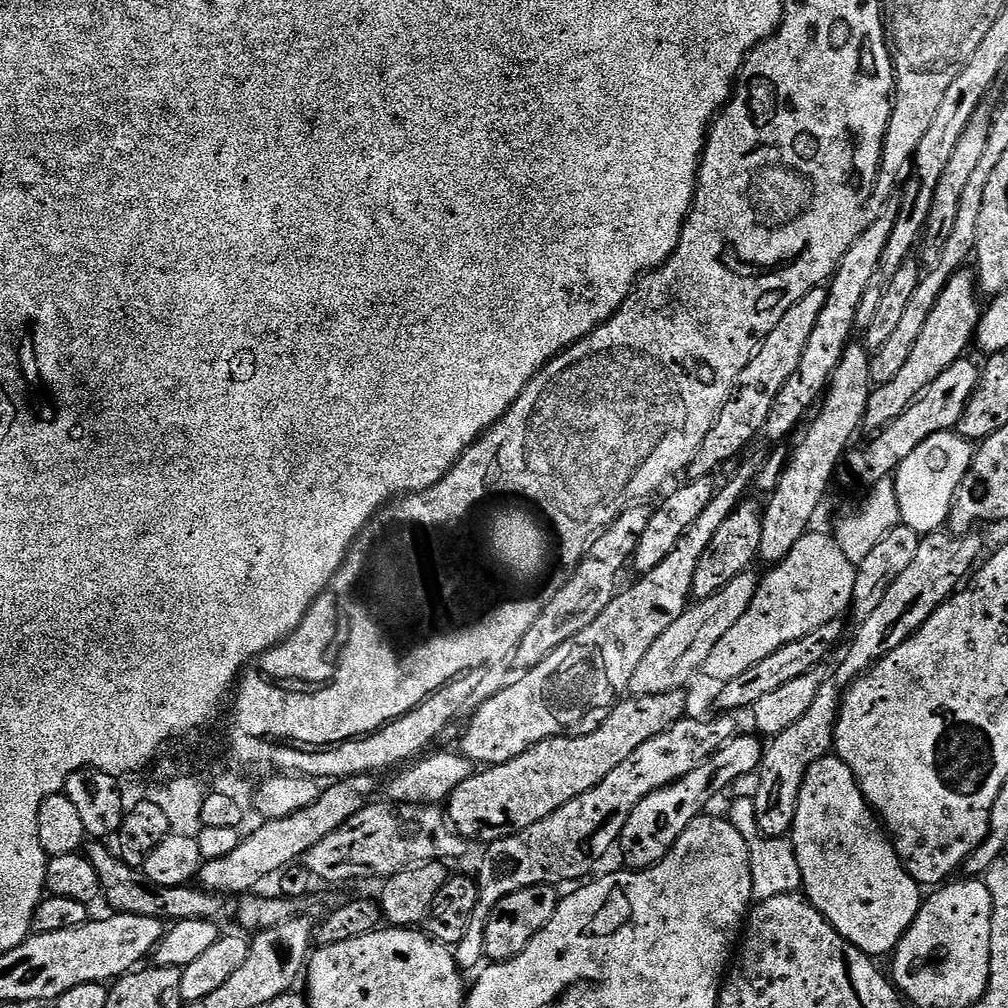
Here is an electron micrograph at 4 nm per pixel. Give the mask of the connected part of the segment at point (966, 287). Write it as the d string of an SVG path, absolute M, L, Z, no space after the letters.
M961 270L950 277L938 295L922 334L914 342L902 370L895 374L889 384L879 385L870 394L863 423L865 429L869 428L869 433L879 432L891 420L902 415L942 373L950 370L950 366L954 366L954 362L958 362L967 353L964 351L967 350L968 343L973 343L982 315L982 303L980 304L979 298L981 299L978 295L978 280L971 271Z

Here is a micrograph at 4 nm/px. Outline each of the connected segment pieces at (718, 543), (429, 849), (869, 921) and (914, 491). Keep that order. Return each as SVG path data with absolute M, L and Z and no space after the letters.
M745 498L736 505L736 509L718 526L718 534L710 538L710 546L706 546L706 554L698 562L698 570L694 570L692 596L696 600L705 600L718 594L726 586L726 582L734 582L738 574L749 571L752 563L757 563L762 544L762 526L764 513L761 501Z
M369 802L358 814L351 816L347 822L334 834L322 838L318 846L314 846L302 857L302 862L310 870L314 870L321 882L327 884L340 884L343 880L364 880L367 876L380 876L387 878L403 868L410 868L413 864L430 864L433 862L453 862L460 860L467 854L470 841L461 836L452 827L447 811L434 804L394 804L383 802L376 804Z
M829 754L818 762L814 762L814 766L810 766L798 798L798 810L794 814L790 839L796 851L798 866L802 870L803 895L807 896L809 902L827 918L834 926L834 930L838 930L838 934L842 934L844 940L848 940L855 948L865 952L867 956L881 958L880 956L885 955L884 957L887 957L895 952L898 942L904 937L906 930L910 930L910 926L918 914L922 903L922 895L920 896L922 888L904 868L904 864L900 861L900 856L896 852L895 844L892 843L887 831L882 827L877 813L873 812L871 804L869 804L867 797L864 796L864 791L860 789L859 781L856 780L856 776L850 770L850 766L846 766L846 762L842 762L839 756Z
M955 431L939 432L926 438L926 442L900 464L894 479L900 518L907 528L913 528L917 534L927 534L941 531L949 523L952 503L962 478L968 473L973 451L973 445Z

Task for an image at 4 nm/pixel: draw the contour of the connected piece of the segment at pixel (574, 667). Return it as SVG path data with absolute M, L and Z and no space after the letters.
M592 624L586 626L582 634L574 634L570 642L562 642L558 650L549 654L546 662L523 673L519 677L521 680L516 680L509 688L494 693L473 714L472 721L458 745L462 755L476 766L491 766L510 762L510 758L518 758L518 754L530 750L543 740L552 740L555 736L585 736L598 730L598 726L602 726L602 722L612 711L618 693L612 680L608 680L608 664L604 664L604 656L600 656L600 648L592 644L592 636L588 636L588 632L592 632Z

